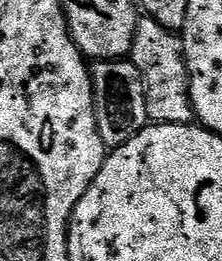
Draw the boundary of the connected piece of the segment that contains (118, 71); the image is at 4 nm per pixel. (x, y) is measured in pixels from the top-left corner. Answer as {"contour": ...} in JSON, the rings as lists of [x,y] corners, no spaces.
{"contour":[[[129,58],[104,59],[95,62],[90,67],[90,80],[94,90],[94,112],[96,113],[96,129],[100,129],[100,137],[107,149],[113,149],[132,141],[136,133],[140,133],[148,125],[149,115],[145,101],[145,81],[141,77],[140,69]]]}

